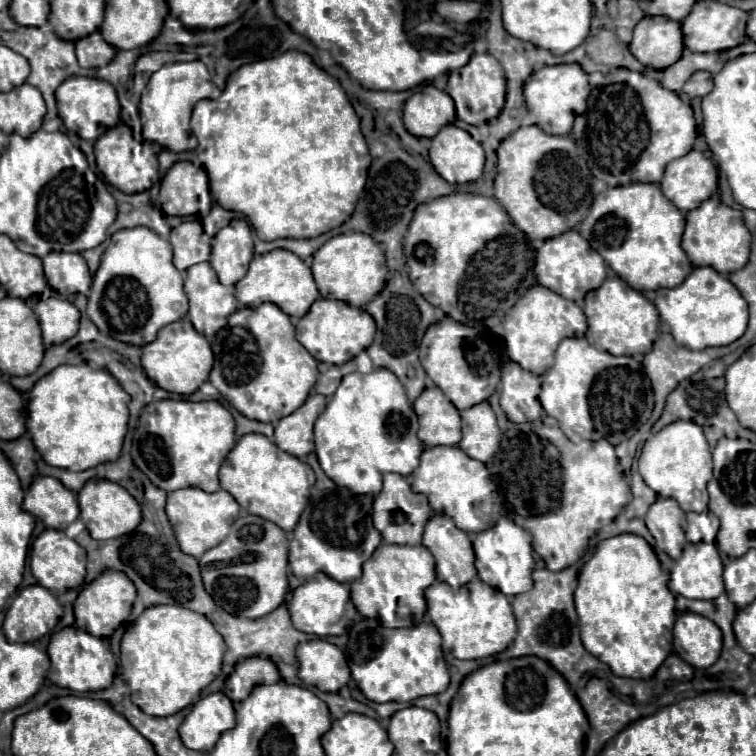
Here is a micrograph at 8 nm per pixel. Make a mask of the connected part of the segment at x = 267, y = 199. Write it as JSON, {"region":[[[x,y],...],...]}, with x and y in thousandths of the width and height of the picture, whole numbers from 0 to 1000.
{"region":[[[381,66],[381,69],[376,69],[365,77],[357,77],[357,79],[323,85],[312,95],[307,95],[296,118],[286,114],[286,122],[283,122],[280,130],[267,130],[267,132],[262,132],[262,138],[257,138],[254,151],[251,151],[251,172],[254,172],[254,180],[251,180],[251,188],[249,188],[251,196],[243,200],[258,198],[265,190],[265,212],[267,212],[267,220],[275,230],[275,235],[278,235],[278,257],[283,259],[283,265],[296,278],[323,283],[331,291],[333,302],[339,304],[341,315],[349,317],[349,320],[360,320],[360,317],[368,317],[368,315],[418,315],[429,307],[447,302],[468,280],[471,265],[476,262],[479,246],[484,243],[484,241],[479,241],[479,230],[481,230],[481,238],[484,238],[487,235],[487,220],[492,214],[489,201],[487,201],[487,190],[484,190],[479,172],[476,172],[476,159],[474,159],[458,122],[447,111],[447,106],[439,103],[426,90],[421,90],[407,71],[399,71],[399,69],[392,69],[392,66]]]}

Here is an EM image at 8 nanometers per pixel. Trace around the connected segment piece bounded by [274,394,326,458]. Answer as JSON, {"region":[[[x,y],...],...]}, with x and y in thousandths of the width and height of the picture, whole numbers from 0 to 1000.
{"region":[[[413,521],[407,529],[384,550],[376,550],[362,569],[362,585],[376,598],[402,606],[415,595],[415,577],[413,563],[418,553],[431,540],[431,524]]]}

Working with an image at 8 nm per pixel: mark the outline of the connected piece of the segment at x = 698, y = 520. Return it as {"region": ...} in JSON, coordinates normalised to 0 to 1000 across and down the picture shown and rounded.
{"region":[[[910,677],[907,688],[910,688],[907,712],[913,717],[944,717],[952,689],[942,677],[929,677],[929,680]]]}

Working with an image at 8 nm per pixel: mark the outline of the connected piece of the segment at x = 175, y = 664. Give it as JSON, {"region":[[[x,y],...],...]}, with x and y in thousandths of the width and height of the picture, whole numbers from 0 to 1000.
{"region":[[[198,802],[167,831],[161,841],[161,897],[175,913],[175,929],[183,931],[188,942],[198,947],[228,947],[241,937],[257,931],[265,923],[267,910],[272,910],[291,892],[296,862],[296,844],[272,815],[246,807],[241,802]]]}

